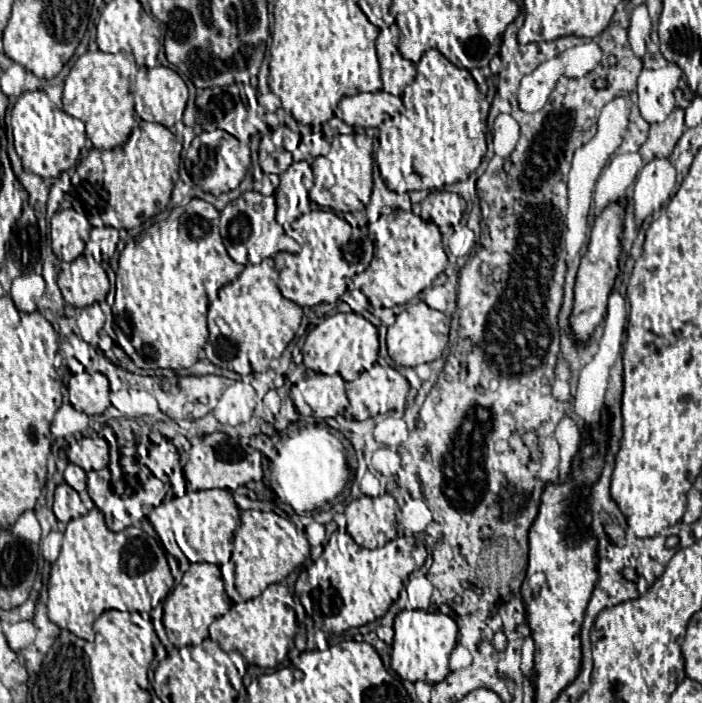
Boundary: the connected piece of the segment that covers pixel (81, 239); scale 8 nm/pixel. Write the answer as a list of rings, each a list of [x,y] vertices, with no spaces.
[[[73,208],[58,210],[50,220],[50,238],[54,254],[64,262],[76,260],[76,256],[84,252],[90,228],[84,213],[78,213]]]

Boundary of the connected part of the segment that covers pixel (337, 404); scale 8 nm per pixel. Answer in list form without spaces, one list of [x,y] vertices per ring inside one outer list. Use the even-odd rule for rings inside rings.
[[[336,372],[334,374],[310,374],[306,378],[308,388],[304,392],[304,400],[310,404],[316,418],[332,418],[332,416],[344,414],[348,406],[344,380],[352,381],[346,380],[344,374],[336,374]]]

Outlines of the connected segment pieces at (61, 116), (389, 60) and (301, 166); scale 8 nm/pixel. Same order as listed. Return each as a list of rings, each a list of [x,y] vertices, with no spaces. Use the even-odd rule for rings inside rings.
[[[24,92],[12,110],[14,128],[14,148],[22,158],[24,170],[38,174],[42,178],[58,178],[62,172],[74,168],[80,159],[86,132],[84,124],[64,110],[56,108],[46,92]]]
[[[390,10],[386,22],[388,24],[380,24],[378,40],[376,40],[381,79],[384,82],[384,92],[400,96],[402,90],[414,80],[416,64],[402,58],[402,54],[398,52],[400,30]]]
[[[307,161],[293,163],[281,176],[275,192],[276,220],[287,231],[291,224],[309,207],[309,191],[314,183],[314,175]]]

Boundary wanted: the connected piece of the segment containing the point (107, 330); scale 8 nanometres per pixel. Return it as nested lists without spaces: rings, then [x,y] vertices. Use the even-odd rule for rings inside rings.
[[[106,298],[103,301],[95,302],[90,306],[84,306],[79,308],[82,310],[82,317],[77,320],[77,326],[81,338],[97,348],[101,339],[101,332],[104,328],[104,334],[111,338],[116,338],[114,331],[114,315],[111,307],[106,302]],[[108,318],[108,327],[106,324]]]

